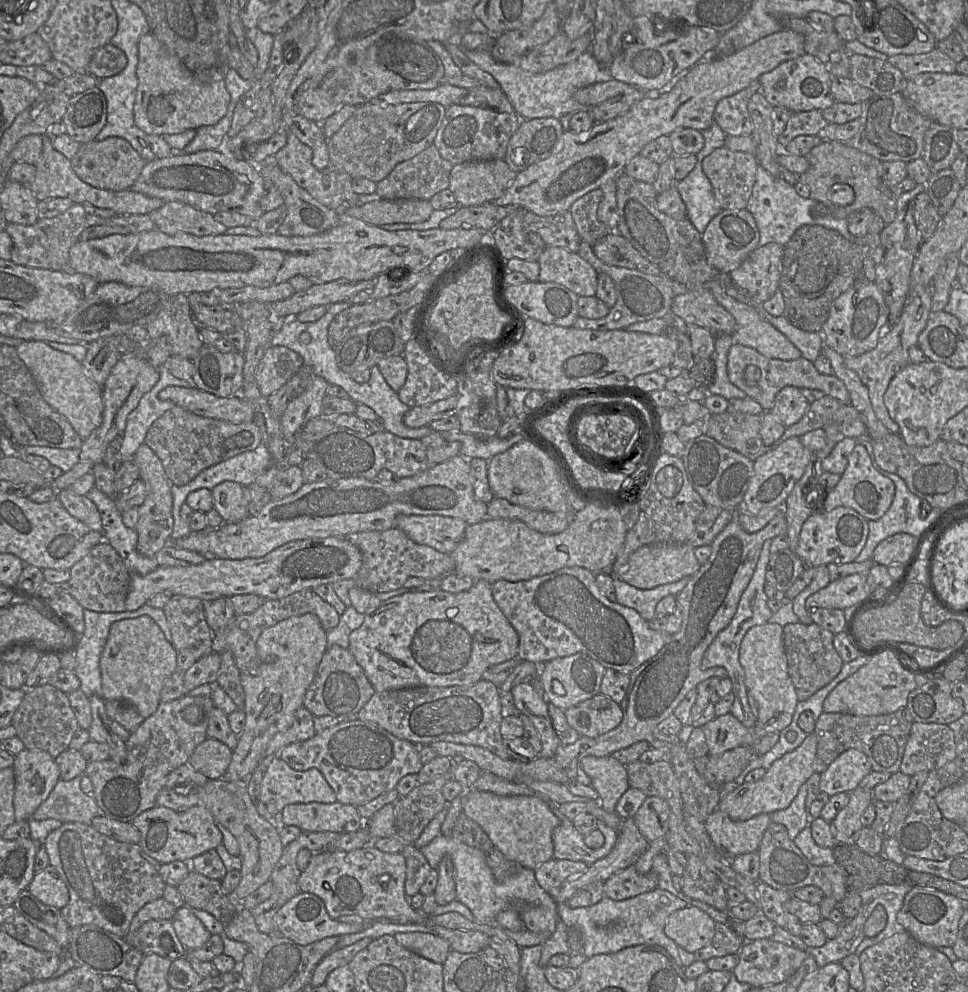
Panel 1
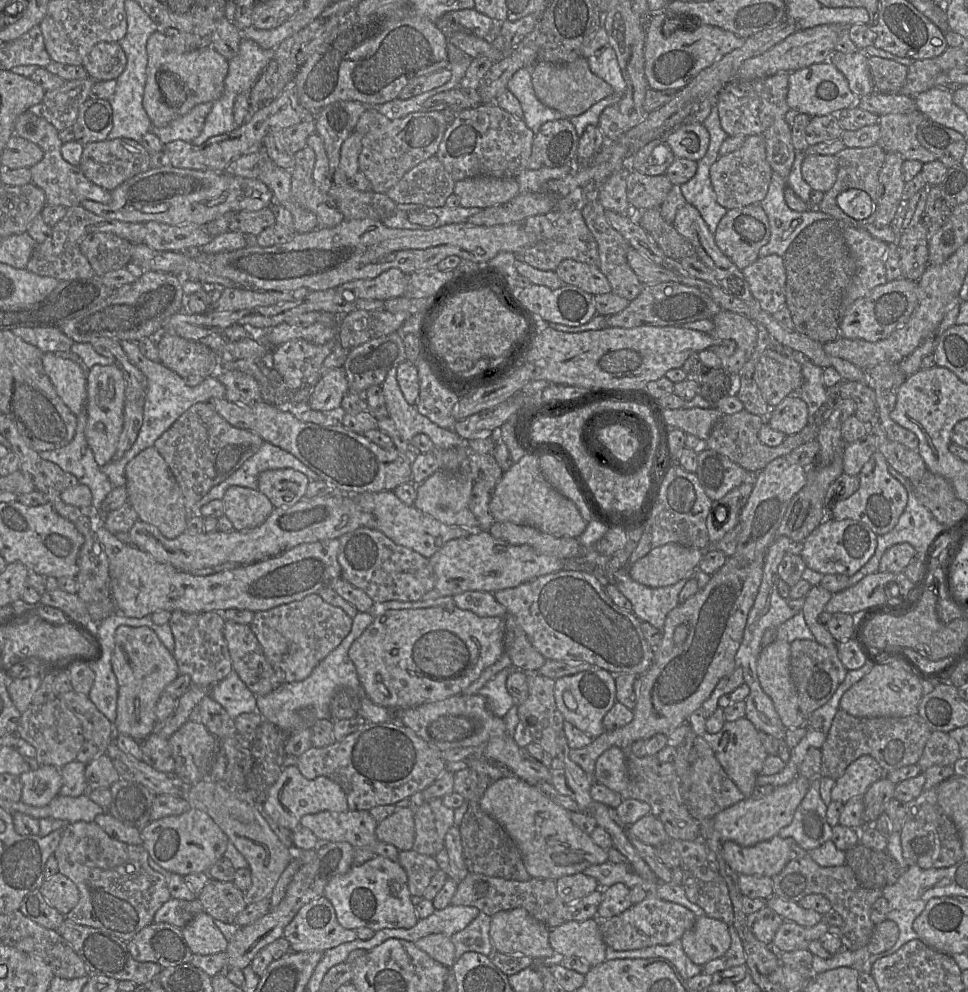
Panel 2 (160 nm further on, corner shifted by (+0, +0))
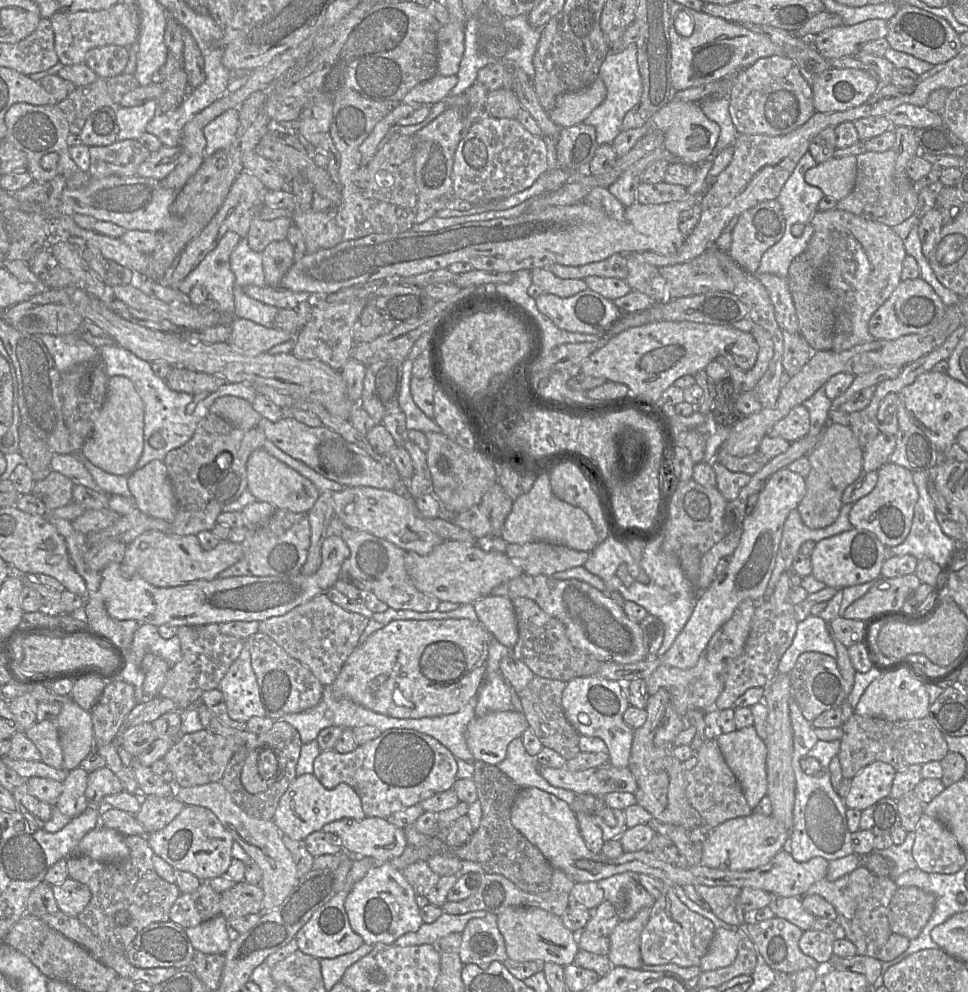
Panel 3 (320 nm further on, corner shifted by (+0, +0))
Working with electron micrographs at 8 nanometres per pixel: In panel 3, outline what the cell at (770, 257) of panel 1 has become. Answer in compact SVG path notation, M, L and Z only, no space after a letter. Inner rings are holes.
M763 273L758 274L757 278L770 296L779 327L790 333L800 333L796 309L788 287L788 277L784 279L774 274Z

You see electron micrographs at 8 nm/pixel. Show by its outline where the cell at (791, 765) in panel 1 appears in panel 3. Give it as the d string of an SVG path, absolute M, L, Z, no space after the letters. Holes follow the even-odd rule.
M753 812L749 816L733 818L710 828L700 865L733 871L754 870L767 864L782 850L787 839L787 829L772 815Z

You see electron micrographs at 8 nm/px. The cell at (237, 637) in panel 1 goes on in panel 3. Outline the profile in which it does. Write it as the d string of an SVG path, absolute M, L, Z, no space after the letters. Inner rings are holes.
M322 593L282 616L260 621L258 631L269 636L291 657L308 667L326 687L336 680L343 664L359 645L368 622L367 617L344 610Z

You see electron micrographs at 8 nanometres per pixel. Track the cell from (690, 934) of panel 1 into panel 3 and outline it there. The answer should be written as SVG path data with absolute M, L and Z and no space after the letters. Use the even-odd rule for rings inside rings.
M716 928L707 953L702 957L699 968L702 972L731 965L738 951L738 935L732 930Z

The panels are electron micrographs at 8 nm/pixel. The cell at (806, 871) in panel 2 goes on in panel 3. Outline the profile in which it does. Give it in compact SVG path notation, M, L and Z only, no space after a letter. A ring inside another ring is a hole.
M863 866L835 881L827 878L815 882L806 895L818 894L836 910L837 922L845 930L846 938L857 948L862 956L877 958L878 953L889 939L892 931L888 920L888 907L898 890L895 881L889 877L878 877Z

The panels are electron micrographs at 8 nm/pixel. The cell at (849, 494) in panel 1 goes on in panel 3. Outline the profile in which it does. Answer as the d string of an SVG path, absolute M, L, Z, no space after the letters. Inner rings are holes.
M889 461L877 472L875 488L853 504L849 521L853 527L875 534L886 547L894 547L901 544L910 532L919 493L909 469Z

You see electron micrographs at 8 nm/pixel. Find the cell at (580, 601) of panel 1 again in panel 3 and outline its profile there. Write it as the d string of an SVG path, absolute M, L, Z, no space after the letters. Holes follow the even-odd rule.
M522 574L495 587L493 596L517 597L535 601L548 615L561 621L572 645L600 662L632 664L650 656L640 624L630 619L609 596L577 579L557 579L553 575Z

